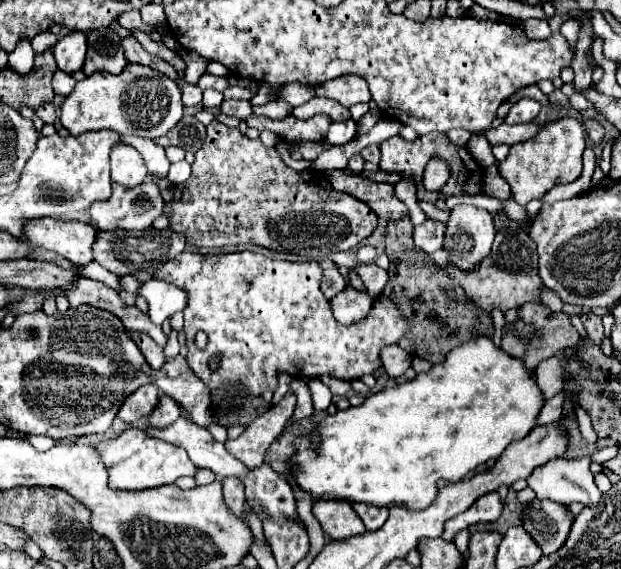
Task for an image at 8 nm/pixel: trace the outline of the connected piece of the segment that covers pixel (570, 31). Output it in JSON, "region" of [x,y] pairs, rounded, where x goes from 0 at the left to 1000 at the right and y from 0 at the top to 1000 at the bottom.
{"region":[[[915,32],[915,35],[905,42],[905,49],[902,49],[902,60],[915,70],[921,91],[928,88],[928,77],[931,77],[931,67],[934,67],[934,53],[937,53],[937,39],[921,35],[921,32]]]}

